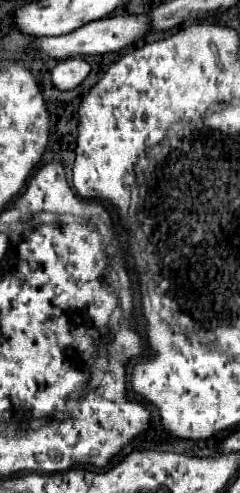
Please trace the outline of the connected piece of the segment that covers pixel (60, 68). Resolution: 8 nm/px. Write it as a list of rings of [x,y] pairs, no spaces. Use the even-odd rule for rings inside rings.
[[[72,57],[72,59],[60,61],[52,69],[52,85],[60,91],[70,91],[78,87],[88,73],[90,73],[90,65],[80,57]]]

